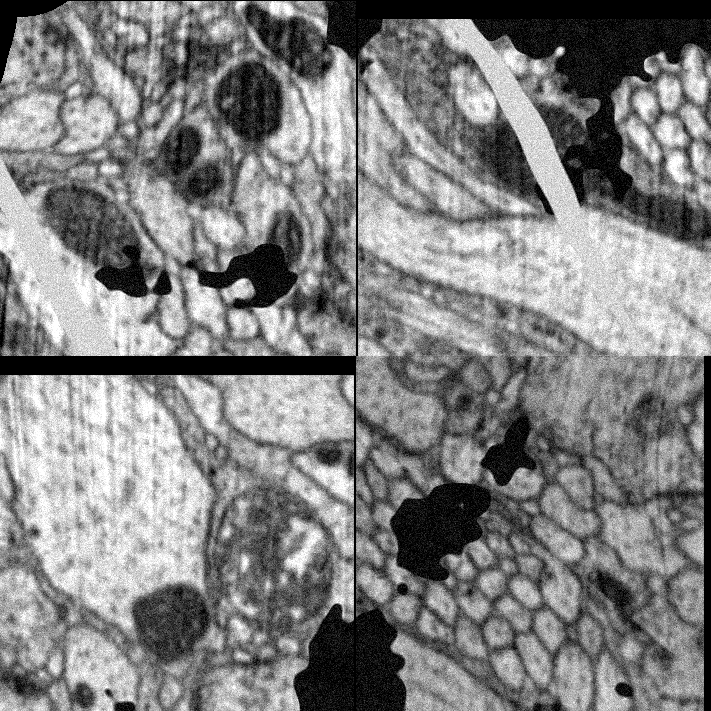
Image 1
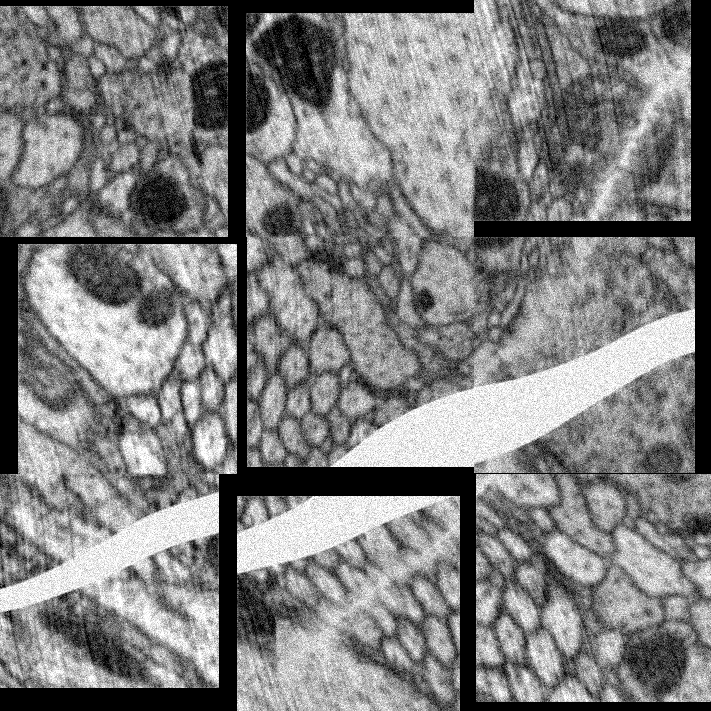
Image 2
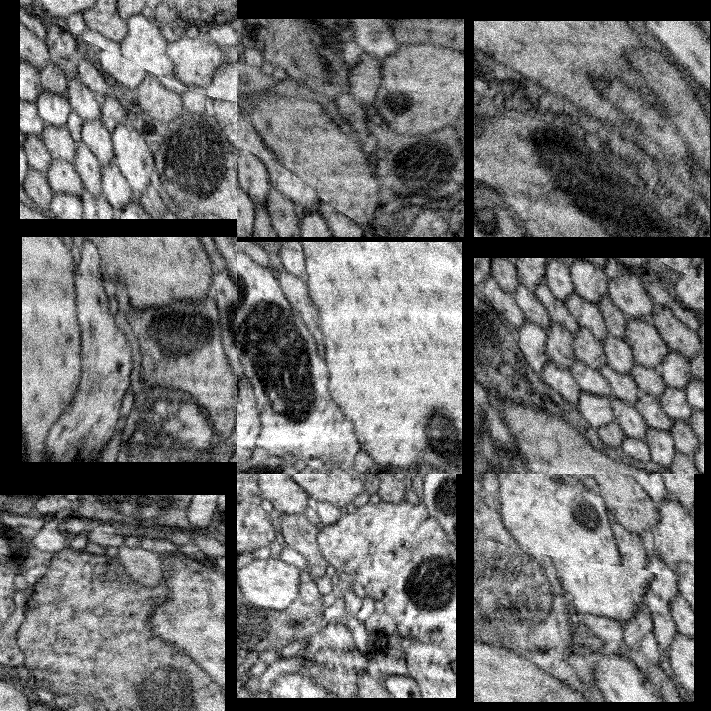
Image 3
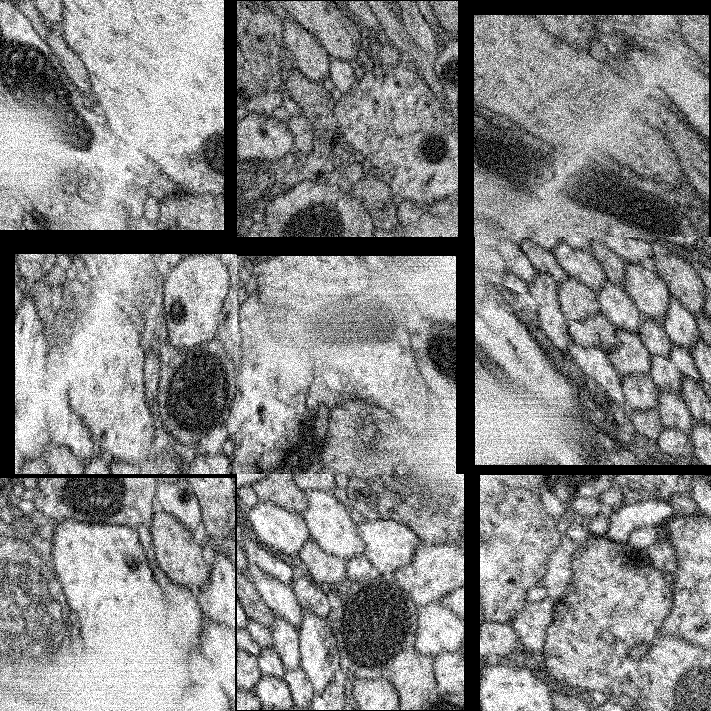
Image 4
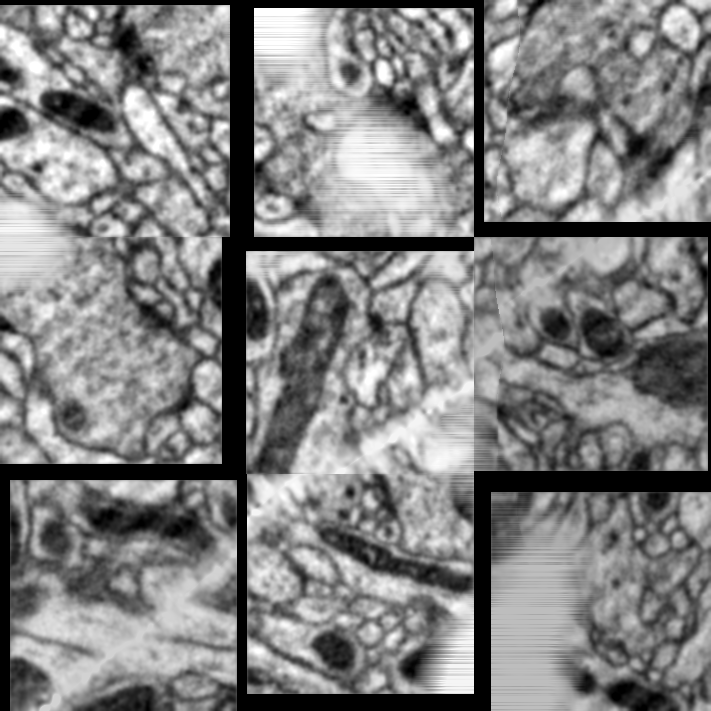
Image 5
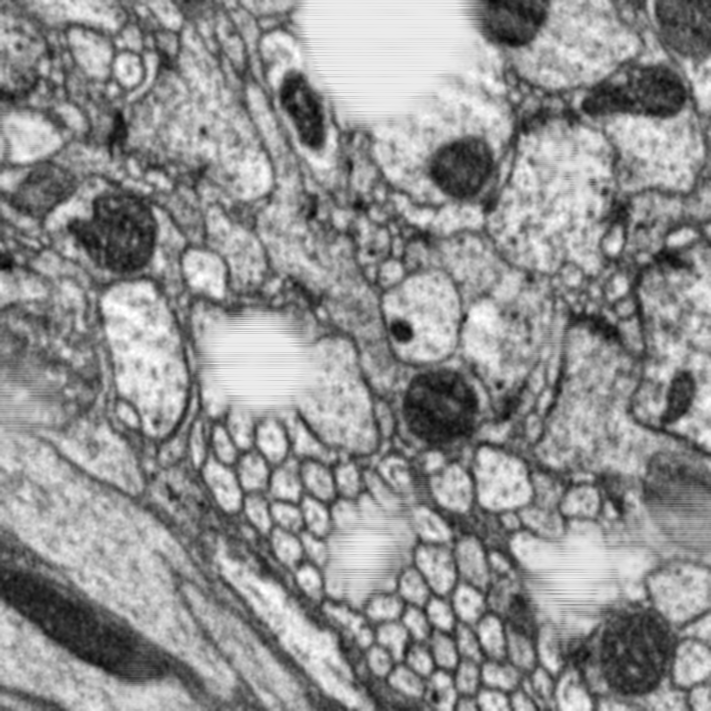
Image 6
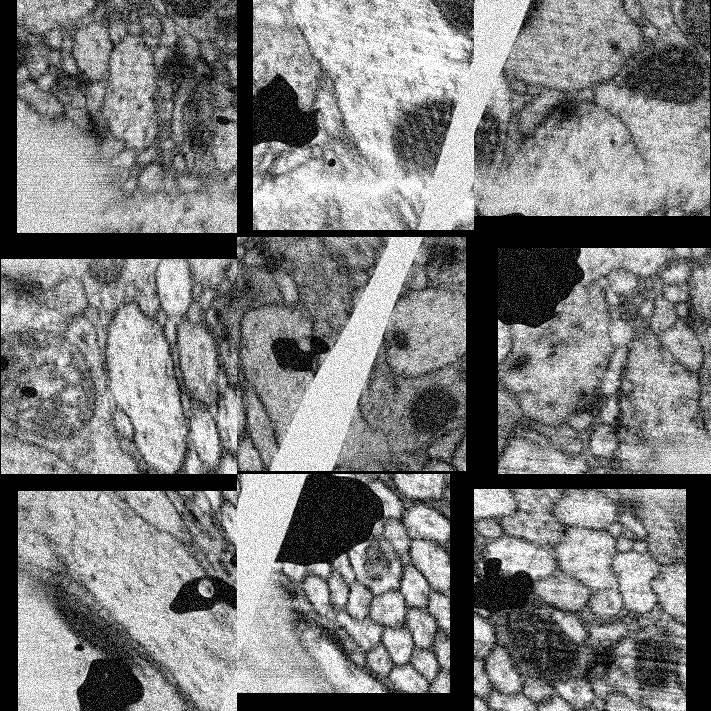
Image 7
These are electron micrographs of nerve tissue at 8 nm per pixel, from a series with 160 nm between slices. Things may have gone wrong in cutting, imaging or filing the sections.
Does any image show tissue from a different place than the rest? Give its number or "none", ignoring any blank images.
5

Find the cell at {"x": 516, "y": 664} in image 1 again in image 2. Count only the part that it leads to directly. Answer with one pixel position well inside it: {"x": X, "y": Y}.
{"x": 492, "y": 682}

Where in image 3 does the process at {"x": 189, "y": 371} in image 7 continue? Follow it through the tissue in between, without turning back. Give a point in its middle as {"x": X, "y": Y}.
{"x": 630, "y": 505}

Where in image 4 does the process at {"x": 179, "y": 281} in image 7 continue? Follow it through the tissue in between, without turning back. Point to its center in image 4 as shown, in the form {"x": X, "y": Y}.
{"x": 180, "y": 497}

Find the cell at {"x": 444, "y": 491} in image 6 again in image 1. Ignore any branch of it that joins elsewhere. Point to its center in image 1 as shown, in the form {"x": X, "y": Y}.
{"x": 464, "y": 461}

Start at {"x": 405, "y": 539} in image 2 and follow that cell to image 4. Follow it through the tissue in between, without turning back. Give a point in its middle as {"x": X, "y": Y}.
{"x": 684, "y": 282}

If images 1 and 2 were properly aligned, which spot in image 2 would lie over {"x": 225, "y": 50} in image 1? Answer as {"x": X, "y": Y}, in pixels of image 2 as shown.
{"x": 193, "y": 46}

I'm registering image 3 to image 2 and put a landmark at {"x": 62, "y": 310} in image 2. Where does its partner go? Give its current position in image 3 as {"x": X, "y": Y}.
{"x": 502, "y": 496}

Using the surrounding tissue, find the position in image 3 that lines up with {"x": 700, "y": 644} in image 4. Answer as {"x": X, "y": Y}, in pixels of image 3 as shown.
{"x": 164, "y": 650}

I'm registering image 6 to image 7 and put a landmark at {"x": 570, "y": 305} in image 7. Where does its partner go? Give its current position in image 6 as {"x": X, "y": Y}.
{"x": 514, "y": 293}

